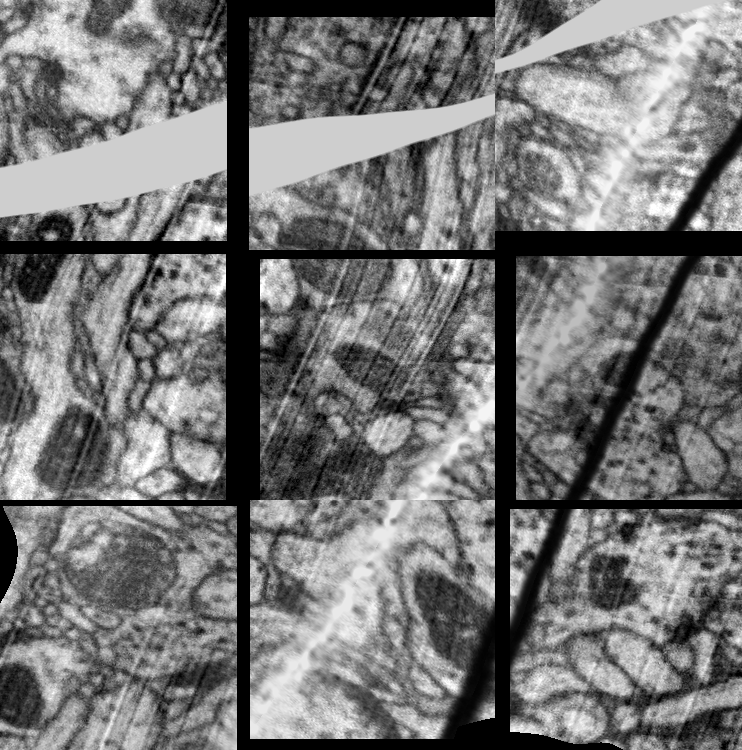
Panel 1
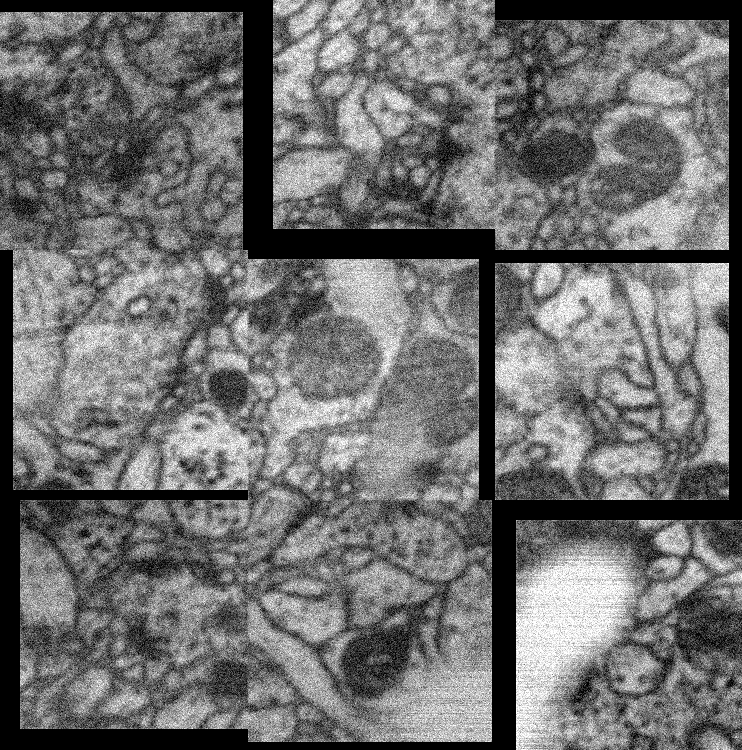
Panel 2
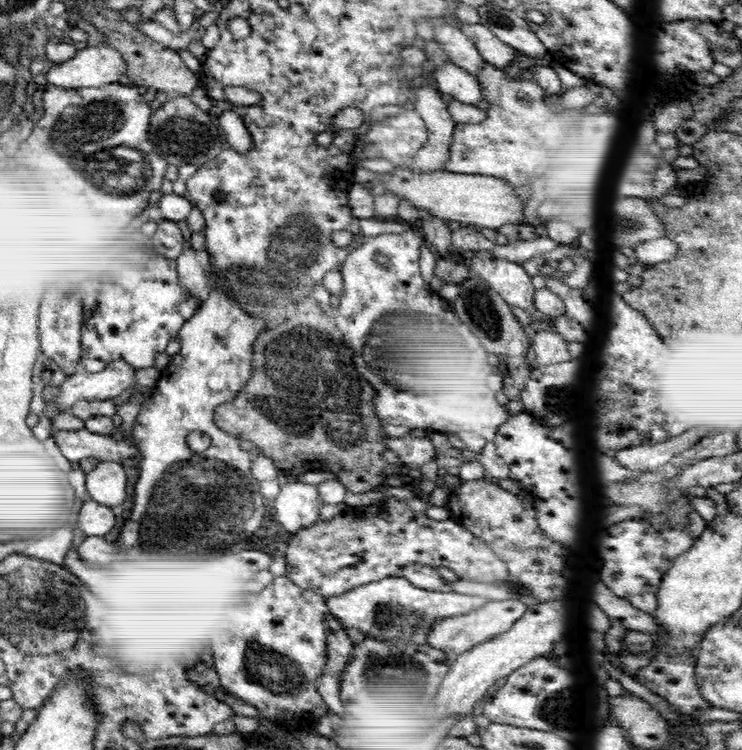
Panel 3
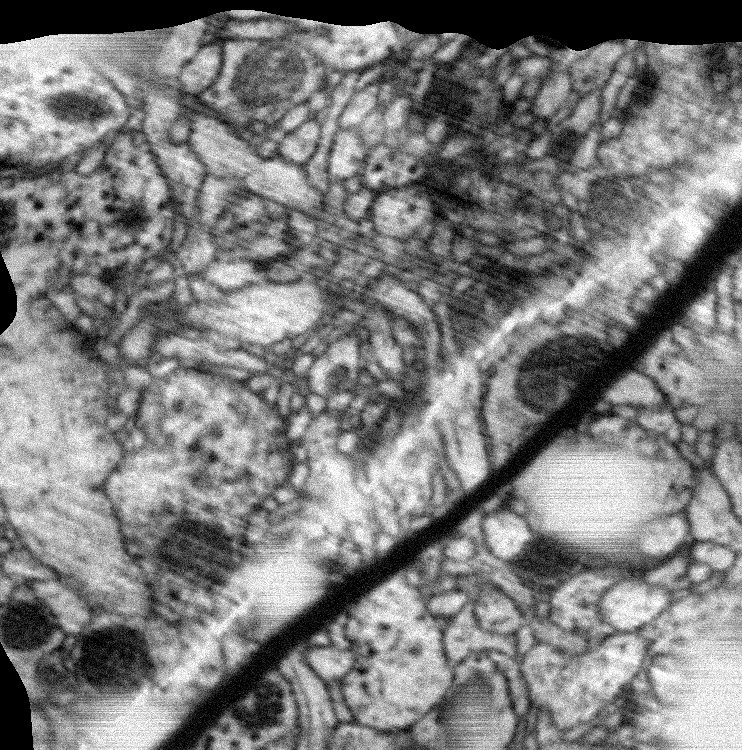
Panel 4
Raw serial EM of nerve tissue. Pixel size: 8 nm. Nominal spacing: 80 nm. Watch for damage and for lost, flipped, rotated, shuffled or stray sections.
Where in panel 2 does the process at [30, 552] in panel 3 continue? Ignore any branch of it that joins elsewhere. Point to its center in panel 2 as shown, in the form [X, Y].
[703, 548]

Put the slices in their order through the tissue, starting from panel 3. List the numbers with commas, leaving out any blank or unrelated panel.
3, 2, 1, 4

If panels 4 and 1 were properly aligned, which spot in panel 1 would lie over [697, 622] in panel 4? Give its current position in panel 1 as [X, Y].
[192, 545]

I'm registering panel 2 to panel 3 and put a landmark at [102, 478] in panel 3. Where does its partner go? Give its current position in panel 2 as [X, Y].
[630, 489]

